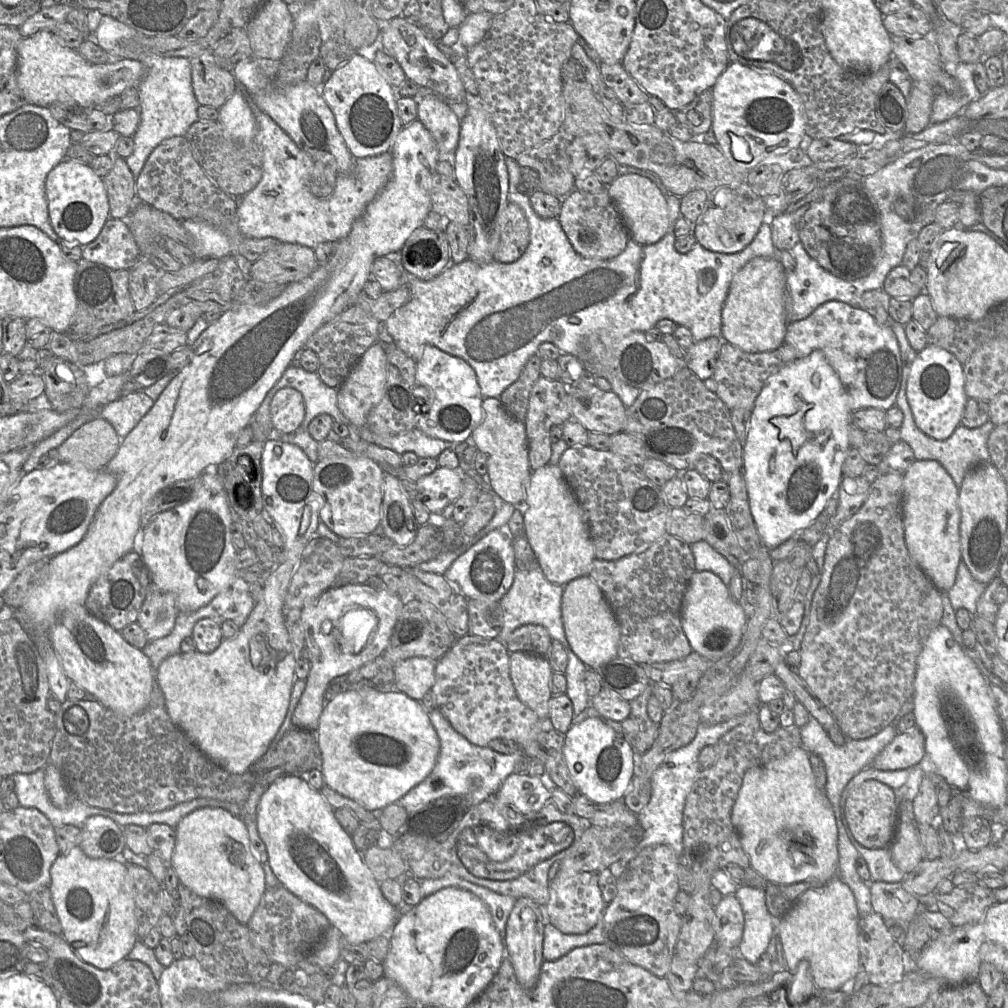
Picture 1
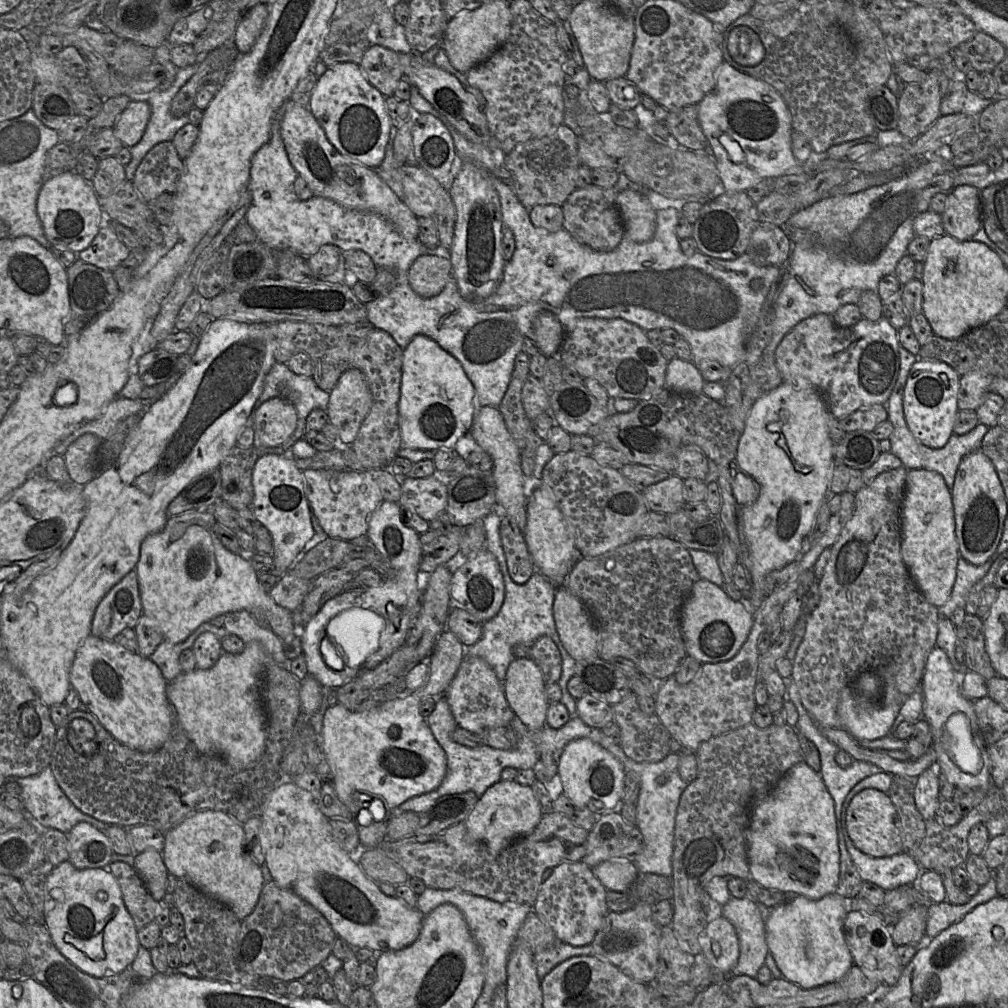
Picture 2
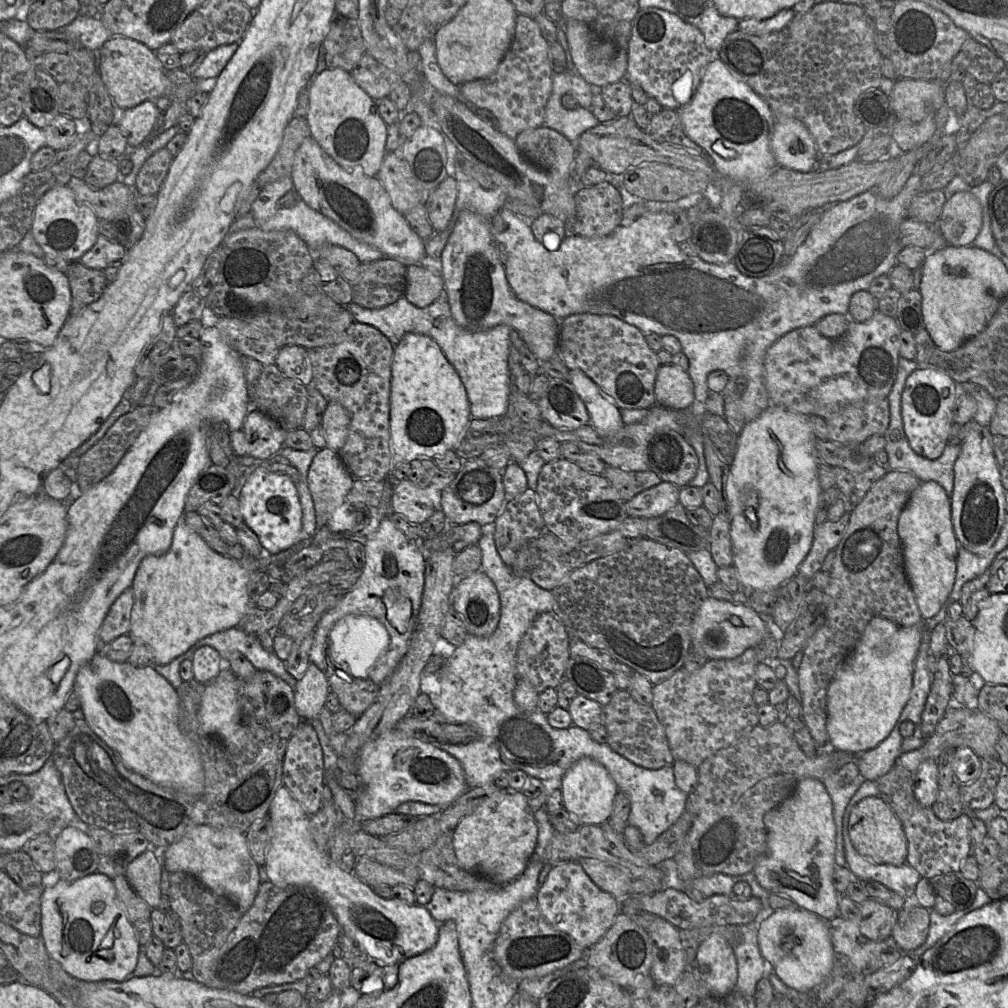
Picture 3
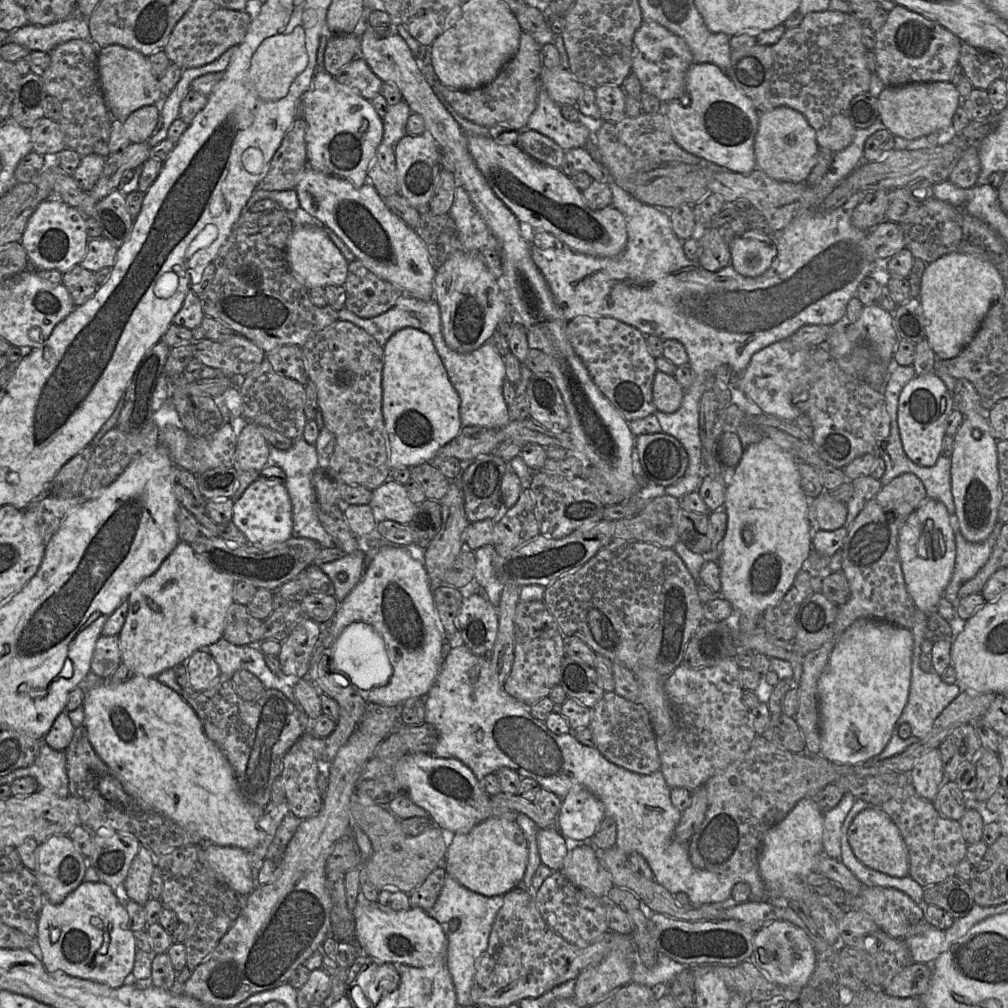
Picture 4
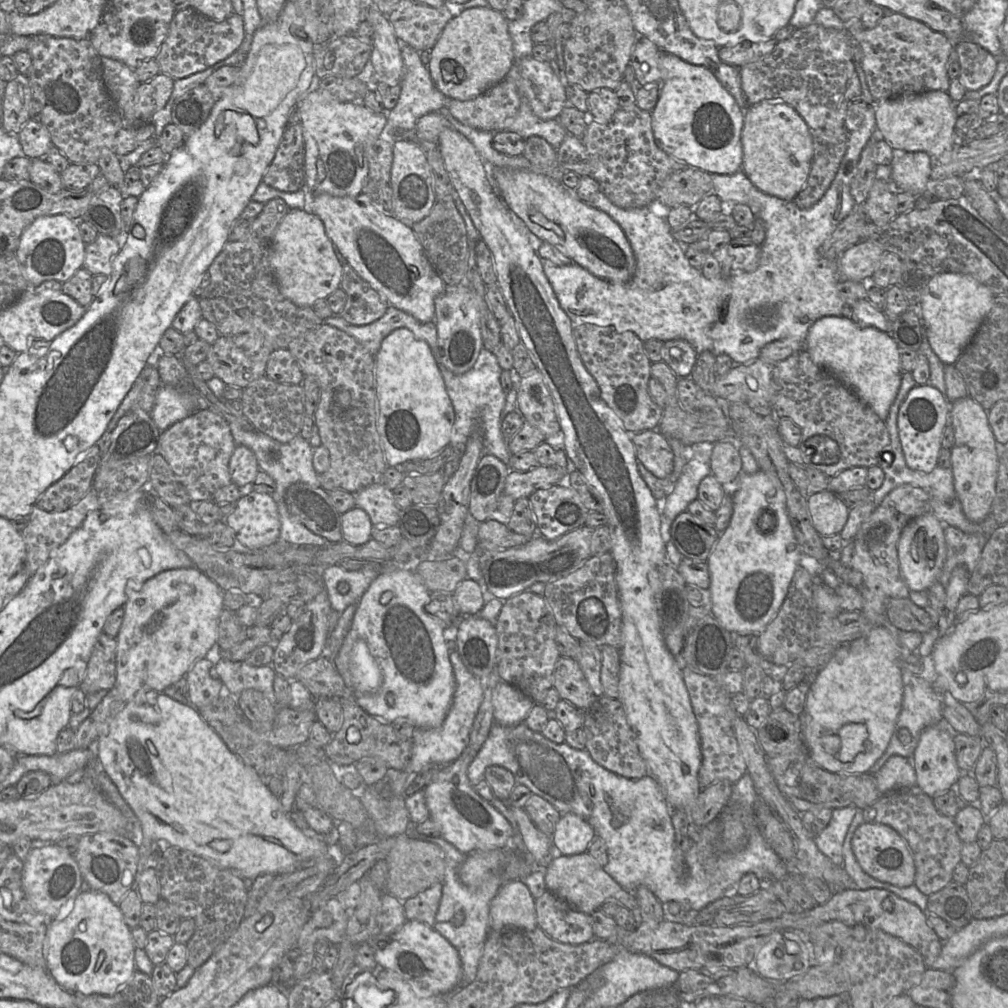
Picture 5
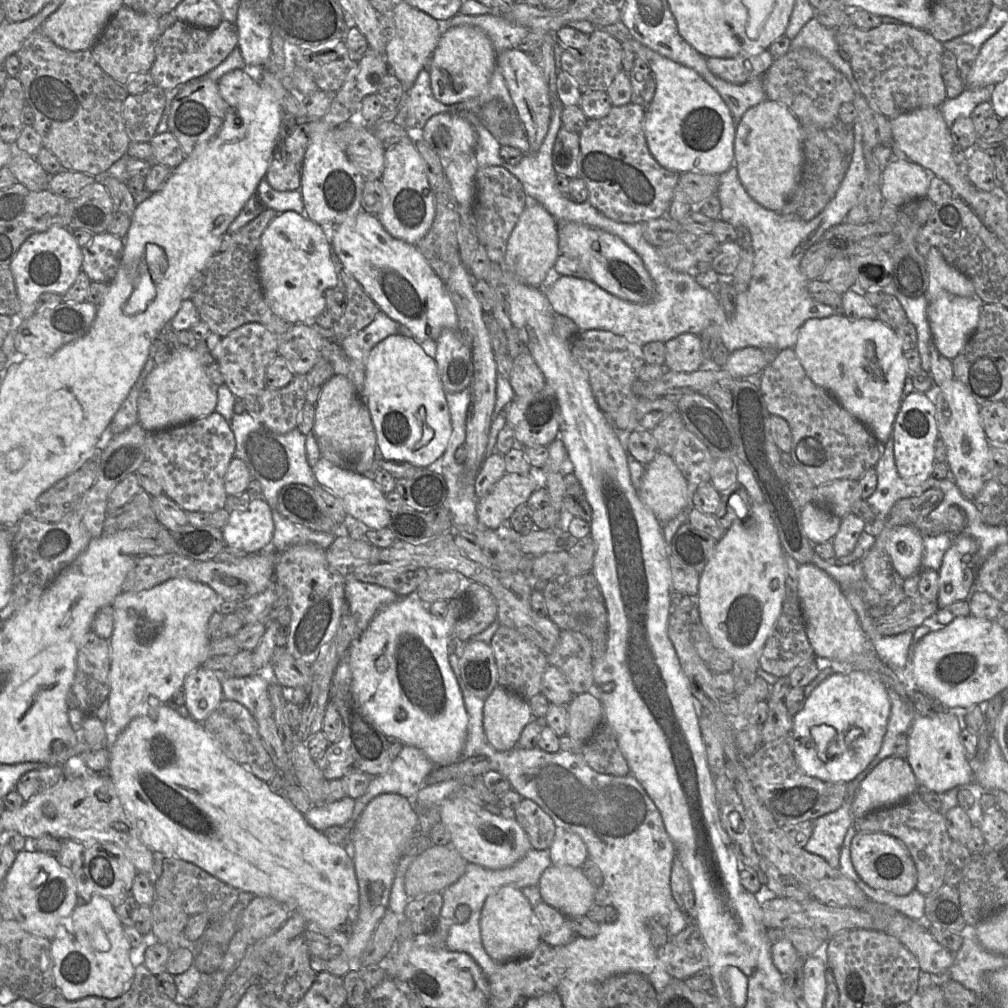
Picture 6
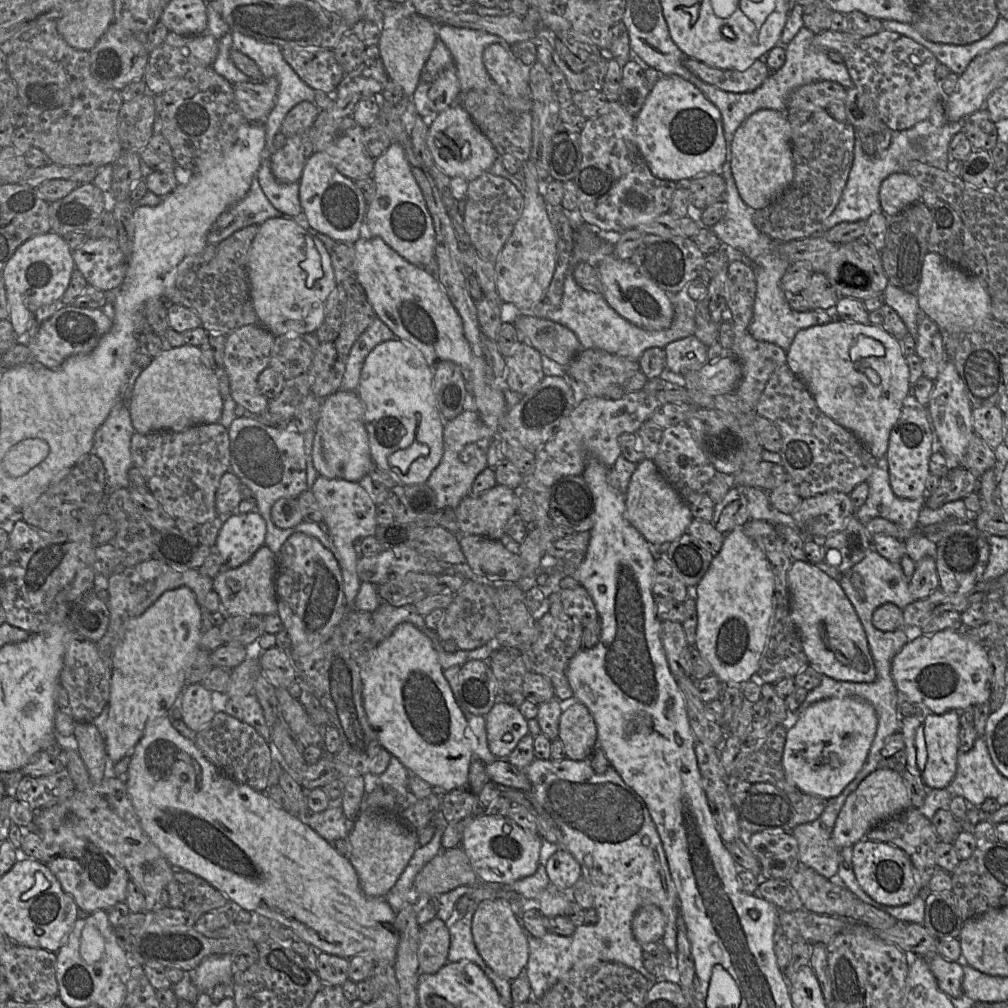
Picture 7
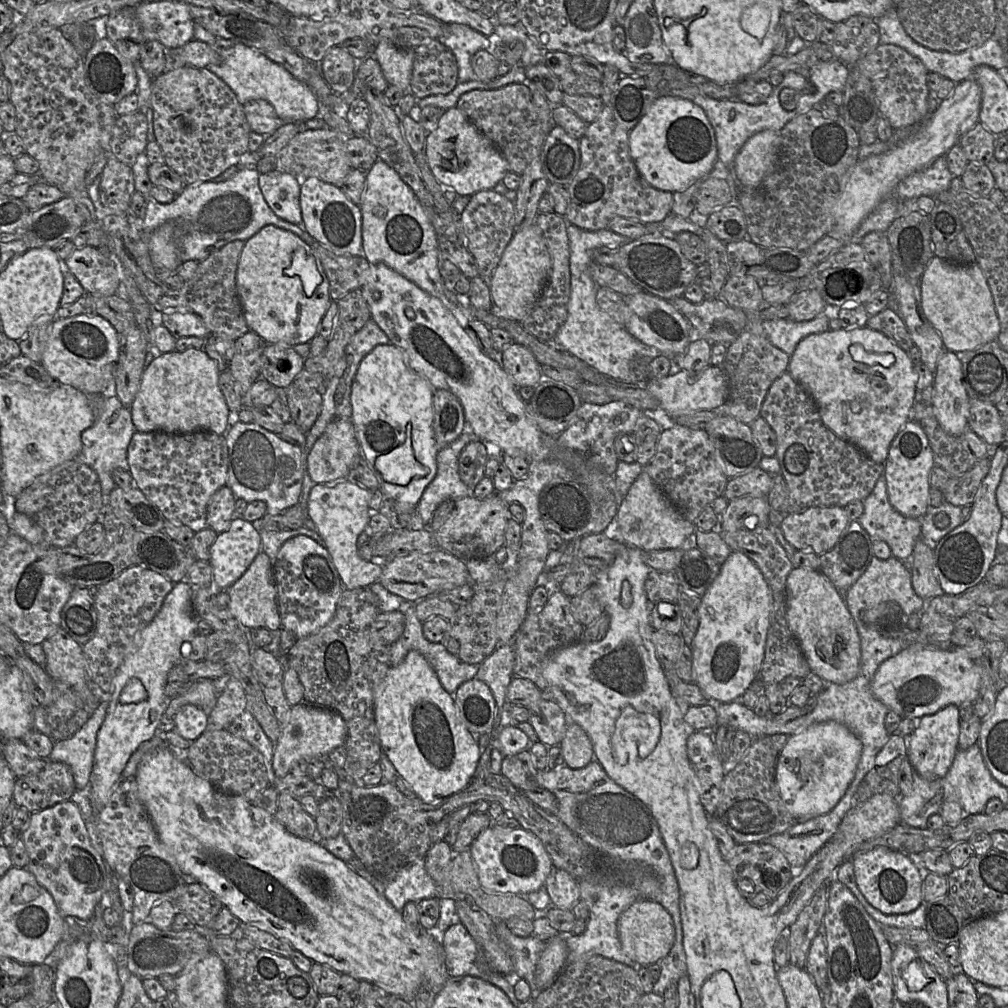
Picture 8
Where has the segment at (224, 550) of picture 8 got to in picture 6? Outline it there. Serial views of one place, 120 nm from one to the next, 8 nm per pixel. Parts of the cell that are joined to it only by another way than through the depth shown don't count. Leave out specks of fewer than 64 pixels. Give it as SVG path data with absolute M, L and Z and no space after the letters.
M264 498L252 499L245 509L232 510L222 529L226 548L253 554L270 547L274 521Z

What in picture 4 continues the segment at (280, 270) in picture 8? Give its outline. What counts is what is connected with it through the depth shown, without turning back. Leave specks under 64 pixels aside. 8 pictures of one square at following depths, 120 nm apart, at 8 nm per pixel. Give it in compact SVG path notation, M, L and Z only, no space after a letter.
M295 226L287 243L286 255L292 272L308 290L317 286L324 288L328 285L344 286L349 262L322 227Z

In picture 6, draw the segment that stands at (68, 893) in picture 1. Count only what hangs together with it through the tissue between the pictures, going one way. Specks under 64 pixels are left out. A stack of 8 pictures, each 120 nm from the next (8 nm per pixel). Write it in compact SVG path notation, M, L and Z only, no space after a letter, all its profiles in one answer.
M94 896L89 902L77 905L71 914L74 935L65 938L55 936L51 940L54 985L69 1001L80 1000L87 996L115 999L121 996L132 981L135 967L130 953L132 947L125 935L124 925L115 912L115 907L104 897Z

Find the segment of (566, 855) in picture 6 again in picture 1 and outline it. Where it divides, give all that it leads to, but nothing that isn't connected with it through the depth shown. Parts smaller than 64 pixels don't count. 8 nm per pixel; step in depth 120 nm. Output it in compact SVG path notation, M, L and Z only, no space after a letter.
M600 716L573 724L564 736L563 754L578 794L595 803L623 799L634 777L634 750L622 733L616 732Z

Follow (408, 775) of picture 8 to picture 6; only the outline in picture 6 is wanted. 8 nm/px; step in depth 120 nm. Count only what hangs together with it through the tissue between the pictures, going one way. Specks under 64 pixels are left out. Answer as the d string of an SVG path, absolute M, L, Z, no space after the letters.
M414 592L408 596L399 597L393 603L381 608L373 617L366 630L352 643L348 650L348 662L352 673L352 689L364 714L386 737L394 737L403 745L414 746L420 749L437 767L459 762L462 758L462 751L467 737L468 718L460 685L449 662L448 641L451 638L454 625L468 610L469 605L463 592L448 601L448 609L444 618L436 618L429 613L428 605Z

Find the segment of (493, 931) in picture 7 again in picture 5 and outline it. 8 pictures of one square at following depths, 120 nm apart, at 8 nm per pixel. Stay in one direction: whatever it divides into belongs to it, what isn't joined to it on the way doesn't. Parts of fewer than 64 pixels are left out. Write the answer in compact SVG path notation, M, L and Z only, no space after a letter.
M522 881L504 883L490 903L489 931L507 928L534 930L538 926L534 902Z

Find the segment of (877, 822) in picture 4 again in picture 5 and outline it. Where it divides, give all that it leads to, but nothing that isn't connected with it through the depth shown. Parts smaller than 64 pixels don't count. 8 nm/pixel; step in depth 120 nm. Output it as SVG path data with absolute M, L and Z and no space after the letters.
M862 823L851 839L855 859L872 878L898 887L914 884L915 863L907 842L890 826L876 823Z

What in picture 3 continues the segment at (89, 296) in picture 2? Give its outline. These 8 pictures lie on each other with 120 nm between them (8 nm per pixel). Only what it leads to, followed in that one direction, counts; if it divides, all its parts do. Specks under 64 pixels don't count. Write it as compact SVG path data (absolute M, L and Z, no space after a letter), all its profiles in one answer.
M80 261L72 262L66 274L71 288L71 315L100 299L109 284L102 270L88 268Z

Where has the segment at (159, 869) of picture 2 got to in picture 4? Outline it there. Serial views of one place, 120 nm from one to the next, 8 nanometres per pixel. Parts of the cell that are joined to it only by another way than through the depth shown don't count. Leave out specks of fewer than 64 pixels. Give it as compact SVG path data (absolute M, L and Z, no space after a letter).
M142 845L125 880L125 890L129 899L144 906L150 899L152 874L157 865L153 851Z

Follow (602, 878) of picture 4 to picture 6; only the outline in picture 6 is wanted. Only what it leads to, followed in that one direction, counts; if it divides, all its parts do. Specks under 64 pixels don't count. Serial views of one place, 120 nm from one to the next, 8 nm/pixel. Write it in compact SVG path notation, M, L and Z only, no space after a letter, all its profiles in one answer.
M550 865L542 873L538 887L541 900L568 918L585 916L595 903L596 888L584 875L582 868Z

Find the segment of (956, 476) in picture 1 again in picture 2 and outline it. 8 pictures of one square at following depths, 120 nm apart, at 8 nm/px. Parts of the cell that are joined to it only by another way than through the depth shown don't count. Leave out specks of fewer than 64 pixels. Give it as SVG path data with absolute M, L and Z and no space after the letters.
M900 345L900 371L894 389L887 401L888 420L893 426L893 432L890 435L891 451L902 462L902 467L907 470L925 469L935 471L941 474L946 482L947 487L952 490L955 482L956 472L962 459L971 452L980 449L982 440L990 429L984 424L978 424L975 429L964 435L952 434L947 444L940 449L932 449L921 444L910 432L903 409L904 389L909 372L913 364L918 360L918 356L914 356Z

